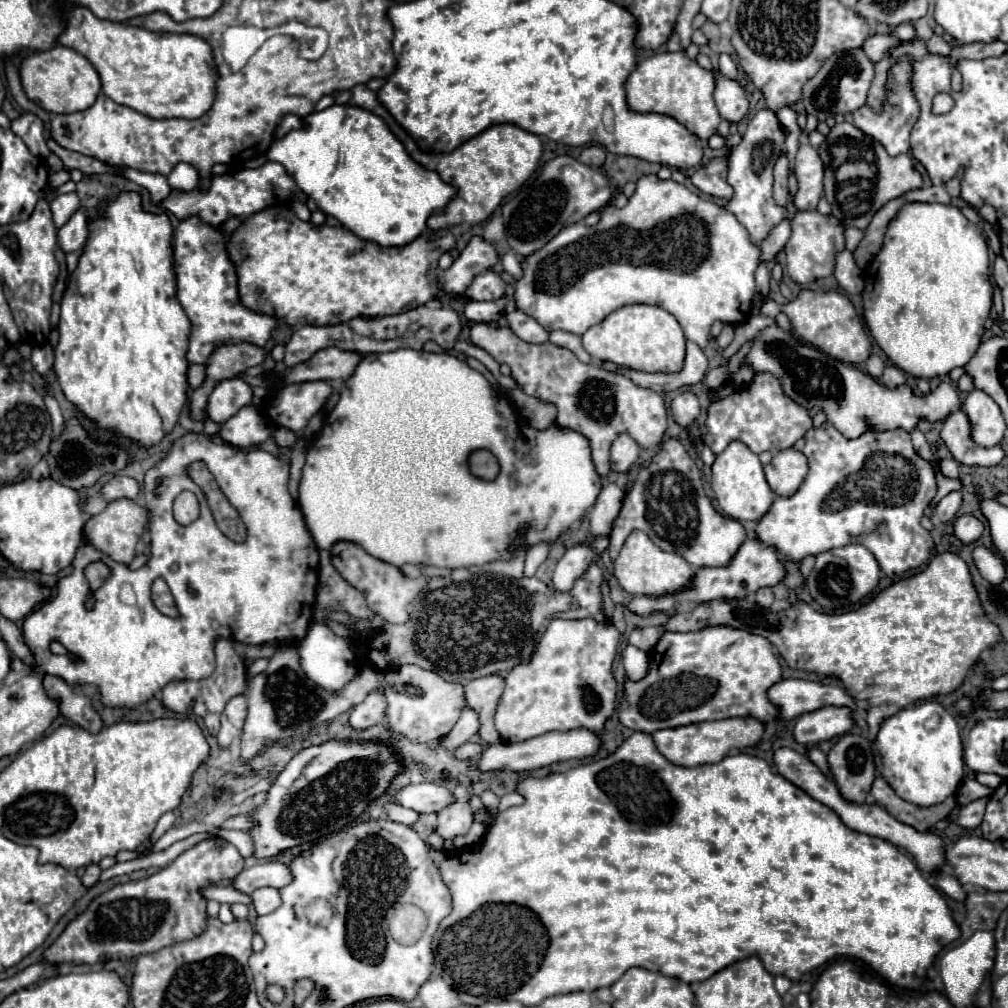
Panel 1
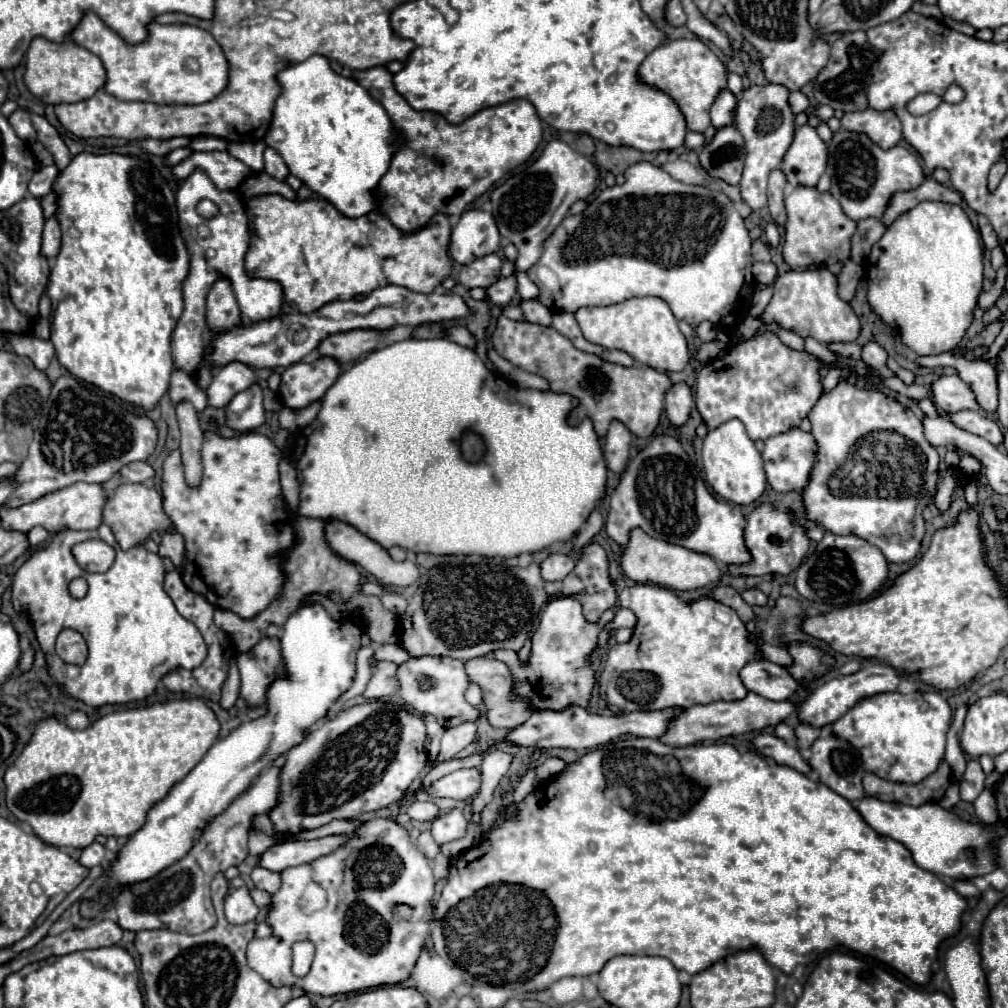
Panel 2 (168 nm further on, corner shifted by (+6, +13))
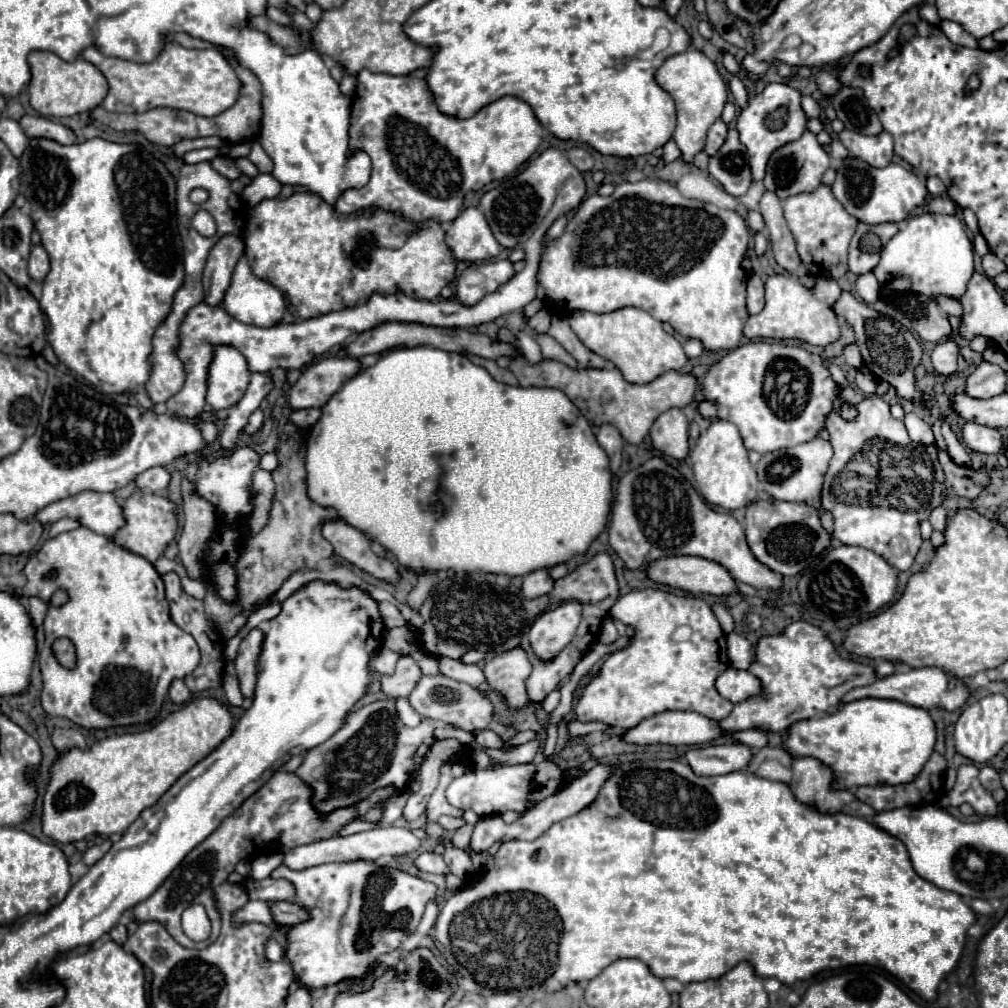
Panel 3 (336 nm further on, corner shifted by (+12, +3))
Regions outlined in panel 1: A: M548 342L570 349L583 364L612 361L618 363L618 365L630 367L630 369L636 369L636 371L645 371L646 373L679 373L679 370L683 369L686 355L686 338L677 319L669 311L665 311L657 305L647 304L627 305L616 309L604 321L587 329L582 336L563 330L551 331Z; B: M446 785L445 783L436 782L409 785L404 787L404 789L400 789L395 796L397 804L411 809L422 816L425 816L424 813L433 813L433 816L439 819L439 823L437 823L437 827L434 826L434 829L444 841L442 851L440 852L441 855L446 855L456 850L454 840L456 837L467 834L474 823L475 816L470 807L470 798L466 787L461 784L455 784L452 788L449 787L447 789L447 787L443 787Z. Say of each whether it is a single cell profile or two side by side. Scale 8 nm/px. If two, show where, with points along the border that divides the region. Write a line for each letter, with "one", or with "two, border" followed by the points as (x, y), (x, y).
A: two, border (582, 336), (581, 344), (593, 362)
B: two, border (452, 788), (455, 799), (436, 816)

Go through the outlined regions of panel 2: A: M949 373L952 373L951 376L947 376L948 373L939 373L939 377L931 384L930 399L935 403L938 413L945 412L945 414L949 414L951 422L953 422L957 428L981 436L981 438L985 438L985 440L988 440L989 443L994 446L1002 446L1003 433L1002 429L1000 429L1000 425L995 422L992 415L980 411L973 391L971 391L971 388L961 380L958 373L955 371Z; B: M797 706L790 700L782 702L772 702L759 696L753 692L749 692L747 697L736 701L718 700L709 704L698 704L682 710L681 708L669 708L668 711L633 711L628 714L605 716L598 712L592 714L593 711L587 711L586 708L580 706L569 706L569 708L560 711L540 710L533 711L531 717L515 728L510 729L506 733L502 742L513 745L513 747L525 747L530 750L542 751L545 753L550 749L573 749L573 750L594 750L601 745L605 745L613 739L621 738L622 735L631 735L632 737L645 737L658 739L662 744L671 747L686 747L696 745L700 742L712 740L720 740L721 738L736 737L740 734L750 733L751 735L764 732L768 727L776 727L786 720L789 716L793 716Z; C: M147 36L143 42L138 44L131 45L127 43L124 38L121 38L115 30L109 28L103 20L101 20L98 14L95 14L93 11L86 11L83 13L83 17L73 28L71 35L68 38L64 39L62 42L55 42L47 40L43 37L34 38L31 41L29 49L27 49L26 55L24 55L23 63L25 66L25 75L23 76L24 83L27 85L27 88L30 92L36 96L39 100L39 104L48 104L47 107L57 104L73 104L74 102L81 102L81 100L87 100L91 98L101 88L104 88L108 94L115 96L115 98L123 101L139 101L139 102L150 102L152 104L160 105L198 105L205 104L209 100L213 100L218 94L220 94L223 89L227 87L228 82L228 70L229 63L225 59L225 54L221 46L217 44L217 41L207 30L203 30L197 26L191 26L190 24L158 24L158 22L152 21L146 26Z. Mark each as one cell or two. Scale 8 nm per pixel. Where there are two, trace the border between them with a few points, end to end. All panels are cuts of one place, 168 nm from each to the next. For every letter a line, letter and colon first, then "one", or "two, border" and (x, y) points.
A: two, border (979, 411), (976, 409), (961, 409), (949, 414)
B: two, border (682, 710), (666, 724), (665, 730), (658, 739)
C: two, border (67, 38), (88, 49), (100, 60), (105, 71), (104, 87)

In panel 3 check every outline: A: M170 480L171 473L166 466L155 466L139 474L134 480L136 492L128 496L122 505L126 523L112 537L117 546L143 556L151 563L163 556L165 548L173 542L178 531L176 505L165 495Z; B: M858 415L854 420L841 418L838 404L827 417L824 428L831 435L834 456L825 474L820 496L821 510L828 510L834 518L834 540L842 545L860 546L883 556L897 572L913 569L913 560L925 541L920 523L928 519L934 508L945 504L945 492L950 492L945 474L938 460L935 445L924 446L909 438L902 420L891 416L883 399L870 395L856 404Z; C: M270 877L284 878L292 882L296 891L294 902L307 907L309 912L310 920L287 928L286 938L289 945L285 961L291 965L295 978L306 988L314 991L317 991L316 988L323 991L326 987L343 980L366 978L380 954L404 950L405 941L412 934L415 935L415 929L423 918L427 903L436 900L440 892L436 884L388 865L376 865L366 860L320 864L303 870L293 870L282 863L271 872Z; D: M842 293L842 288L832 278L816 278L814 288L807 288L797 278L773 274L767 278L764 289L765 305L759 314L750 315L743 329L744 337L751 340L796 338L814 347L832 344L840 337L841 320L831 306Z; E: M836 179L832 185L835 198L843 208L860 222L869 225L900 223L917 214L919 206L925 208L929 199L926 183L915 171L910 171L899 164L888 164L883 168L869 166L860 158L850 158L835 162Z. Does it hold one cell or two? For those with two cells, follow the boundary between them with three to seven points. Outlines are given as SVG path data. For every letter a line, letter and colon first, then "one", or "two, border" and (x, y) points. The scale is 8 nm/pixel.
A: two, border (137, 490), (141, 489), (143, 491), (164, 494)
B: one
C: one
D: one
E: one

